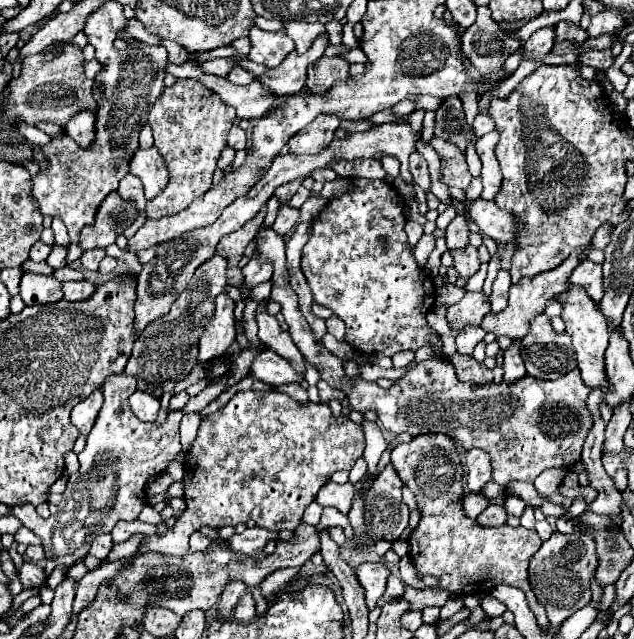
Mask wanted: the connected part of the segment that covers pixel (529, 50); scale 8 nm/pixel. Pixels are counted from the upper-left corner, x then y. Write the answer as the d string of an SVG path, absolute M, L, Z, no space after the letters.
M554 27L538 29L528 41L522 45L522 59L538 59L542 55L548 55L554 47Z

